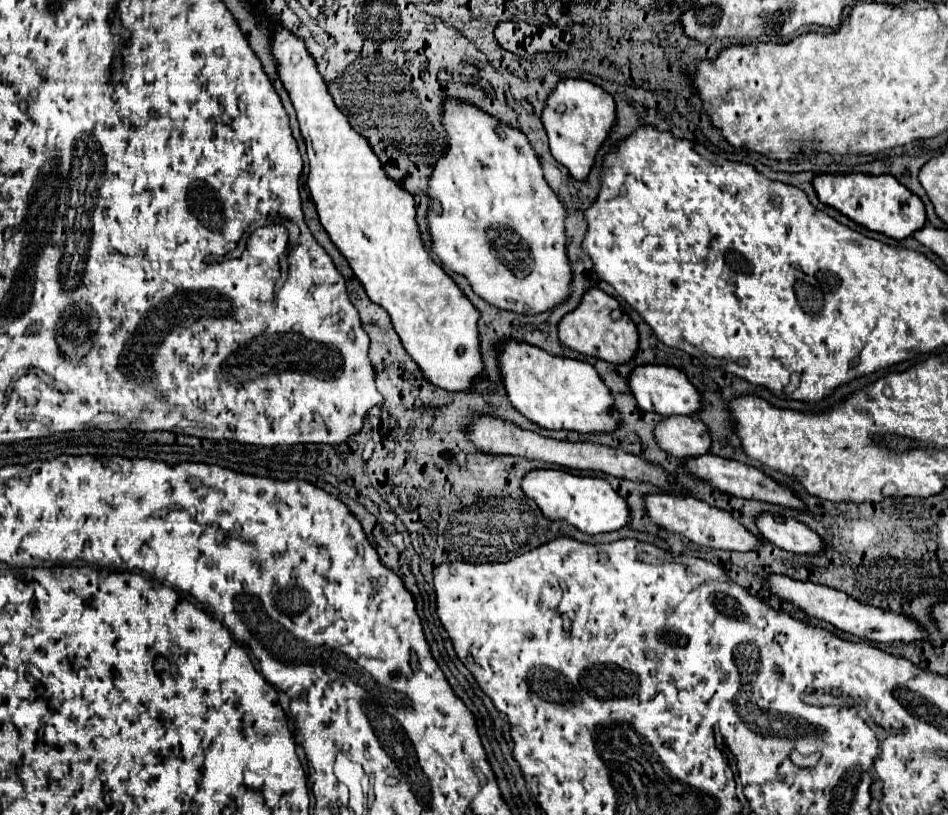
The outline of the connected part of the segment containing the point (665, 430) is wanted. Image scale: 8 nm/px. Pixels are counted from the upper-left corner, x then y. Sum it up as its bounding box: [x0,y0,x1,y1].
[653,416,711,458]

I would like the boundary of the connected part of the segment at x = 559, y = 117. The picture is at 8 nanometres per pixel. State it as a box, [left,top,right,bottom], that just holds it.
[541,78,615,180]

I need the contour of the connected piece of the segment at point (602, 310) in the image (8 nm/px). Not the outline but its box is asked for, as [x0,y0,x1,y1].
[557,288,637,364]

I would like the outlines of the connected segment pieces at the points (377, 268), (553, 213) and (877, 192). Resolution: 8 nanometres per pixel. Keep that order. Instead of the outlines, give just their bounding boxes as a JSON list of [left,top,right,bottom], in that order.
[[271,28,483,392],[427,96,571,314],[813,172,925,240]]

